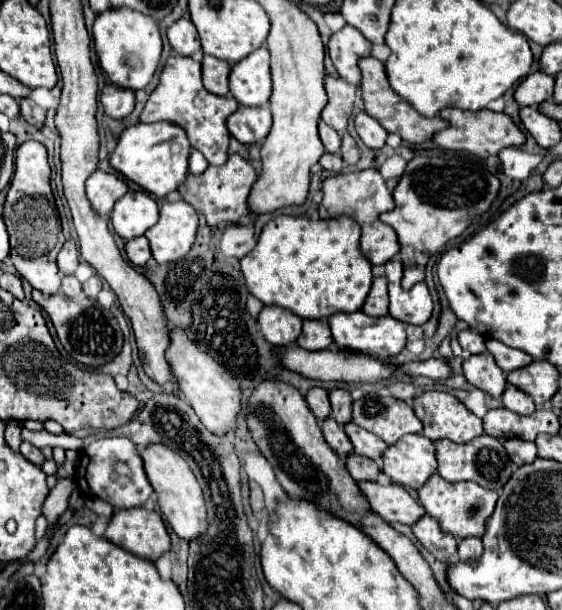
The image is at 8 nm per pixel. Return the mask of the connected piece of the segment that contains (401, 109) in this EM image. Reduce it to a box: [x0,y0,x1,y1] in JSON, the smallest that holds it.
[359,56,449,144]

